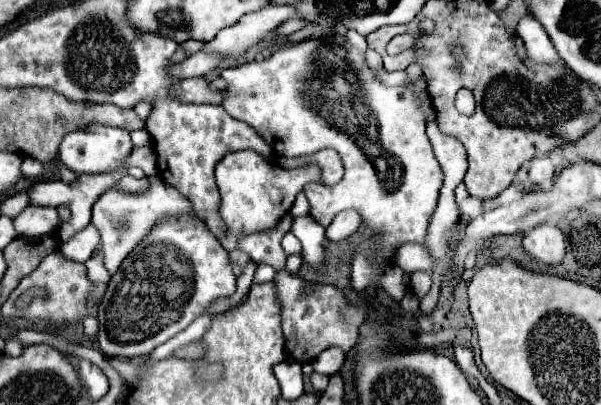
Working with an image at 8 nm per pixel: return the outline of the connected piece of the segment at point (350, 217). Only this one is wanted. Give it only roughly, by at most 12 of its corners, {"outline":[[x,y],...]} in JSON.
{"outline":[[355,210],[341,212],[327,228],[333,242],[357,232],[361,218]]}

